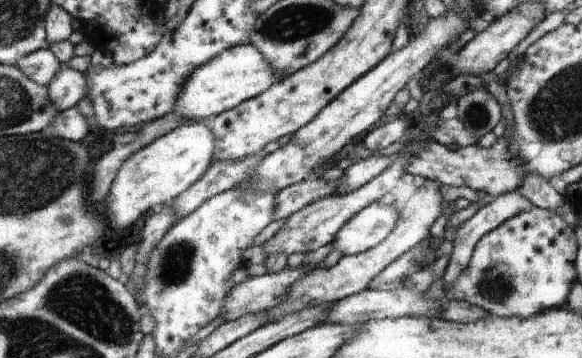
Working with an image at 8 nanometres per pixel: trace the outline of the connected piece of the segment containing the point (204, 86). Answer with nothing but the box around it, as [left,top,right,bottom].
[171,44,285,123]

